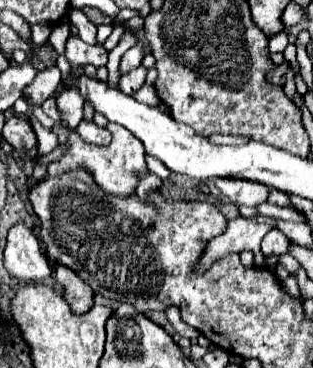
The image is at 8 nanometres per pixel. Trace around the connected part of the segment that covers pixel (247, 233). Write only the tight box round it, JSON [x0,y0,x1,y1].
[197,217,275,273]

